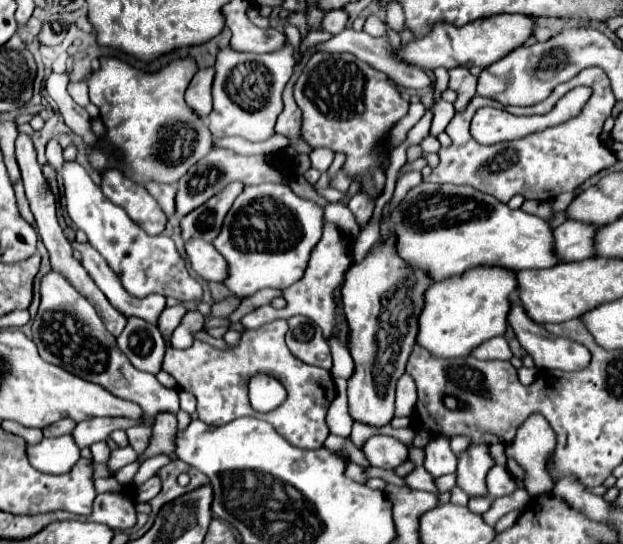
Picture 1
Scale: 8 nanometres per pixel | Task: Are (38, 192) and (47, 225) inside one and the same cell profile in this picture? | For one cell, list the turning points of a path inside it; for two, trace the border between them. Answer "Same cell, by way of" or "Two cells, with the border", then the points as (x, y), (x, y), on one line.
Same cell, by way of (41, 209)

